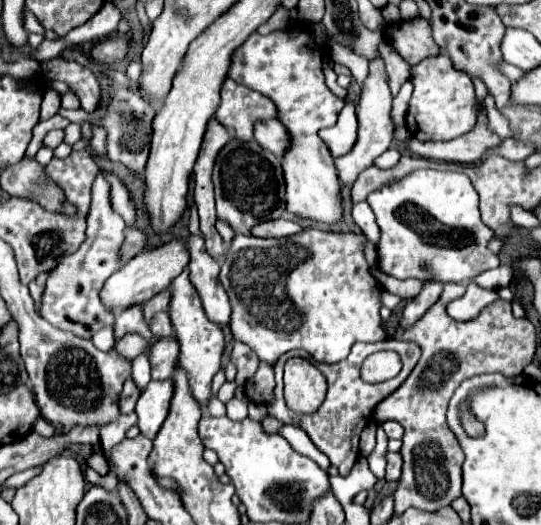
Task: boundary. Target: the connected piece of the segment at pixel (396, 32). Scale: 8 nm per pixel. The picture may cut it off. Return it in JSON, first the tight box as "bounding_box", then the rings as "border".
{"bounding_box":[384,17,440,65],"border":[[[414,17],[408,21],[388,23],[384,39],[398,49],[396,53],[408,63],[416,65],[418,61],[438,55],[440,49],[432,39],[430,23],[424,17]]]}

